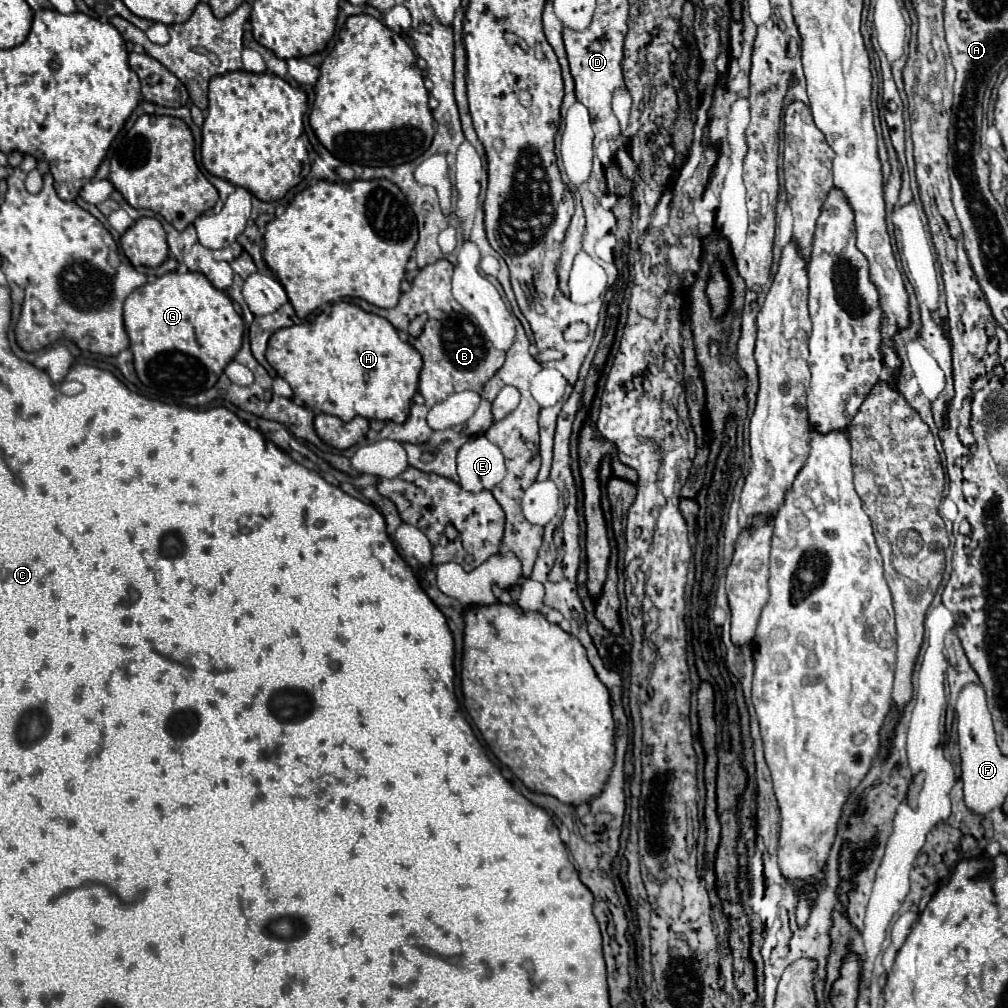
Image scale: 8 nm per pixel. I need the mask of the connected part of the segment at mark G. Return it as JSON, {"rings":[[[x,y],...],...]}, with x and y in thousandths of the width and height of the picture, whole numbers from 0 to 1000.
{"rings":[[[165,271],[153,281],[145,281],[131,289],[123,299],[123,324],[129,334],[129,346],[133,352],[133,366],[137,376],[145,384],[157,384],[169,388],[173,394],[194,392],[208,386],[222,364],[232,356],[240,342],[242,320],[234,311],[230,297],[214,287],[200,271]]]}

